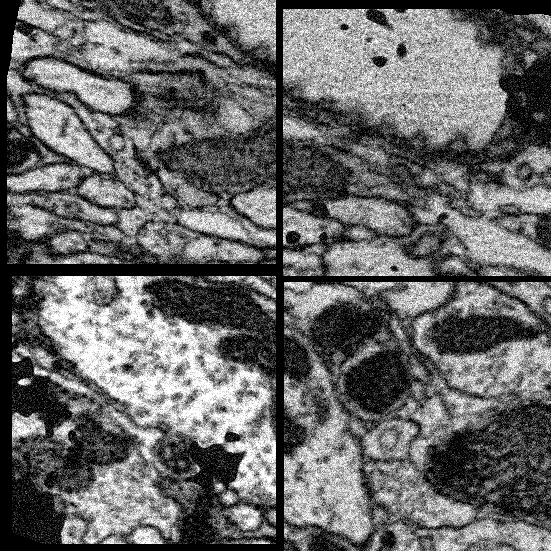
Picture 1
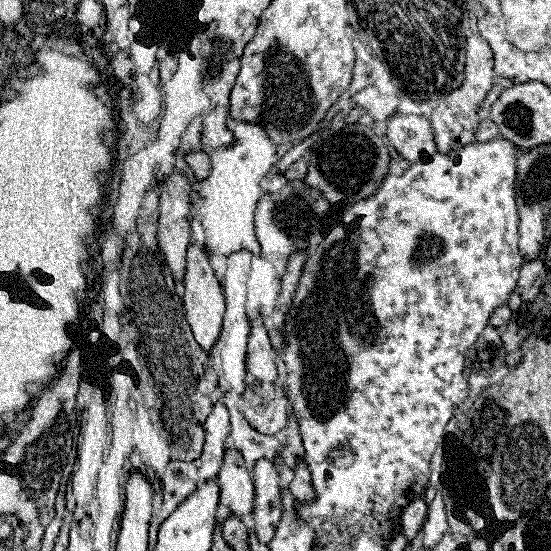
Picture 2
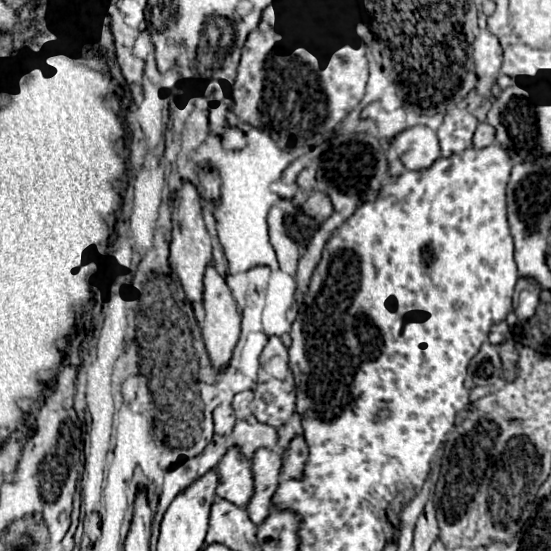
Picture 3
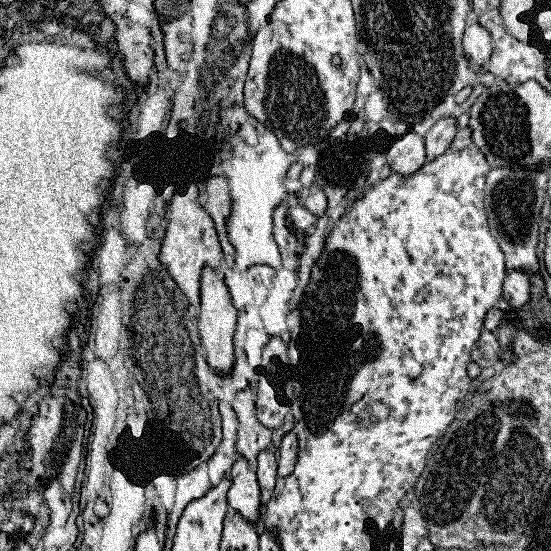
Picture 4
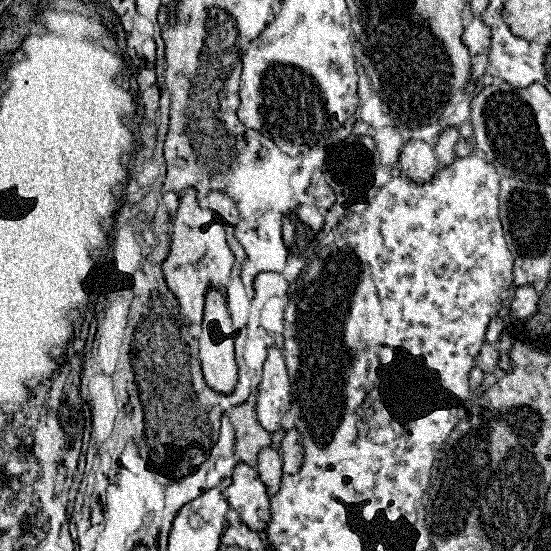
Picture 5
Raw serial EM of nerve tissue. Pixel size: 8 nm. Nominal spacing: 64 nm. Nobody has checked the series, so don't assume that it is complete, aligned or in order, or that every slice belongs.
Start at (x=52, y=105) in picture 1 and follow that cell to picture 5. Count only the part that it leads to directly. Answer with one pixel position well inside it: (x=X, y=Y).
(x=196, y=534)

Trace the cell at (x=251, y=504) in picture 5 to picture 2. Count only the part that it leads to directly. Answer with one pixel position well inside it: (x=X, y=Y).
(x=237, y=491)

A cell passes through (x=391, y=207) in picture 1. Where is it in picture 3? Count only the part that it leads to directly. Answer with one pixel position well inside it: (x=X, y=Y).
(x=191, y=249)

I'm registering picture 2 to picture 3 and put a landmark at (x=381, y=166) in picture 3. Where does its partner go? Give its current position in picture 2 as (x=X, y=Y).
(x=378, y=160)

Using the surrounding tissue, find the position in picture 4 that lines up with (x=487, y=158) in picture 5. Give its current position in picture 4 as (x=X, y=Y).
(x=477, y=156)

